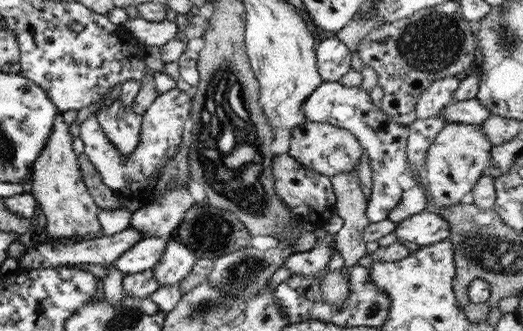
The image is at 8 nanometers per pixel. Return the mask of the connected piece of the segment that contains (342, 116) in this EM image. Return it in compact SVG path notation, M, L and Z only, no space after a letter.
M322 81L301 104L305 119L327 123L348 130L359 141L371 165L371 195L366 202L368 223L385 219L401 198L402 190L397 185L397 176L407 169L406 142L407 126L395 121L383 109L369 101L369 93L361 87L343 86L338 81Z

